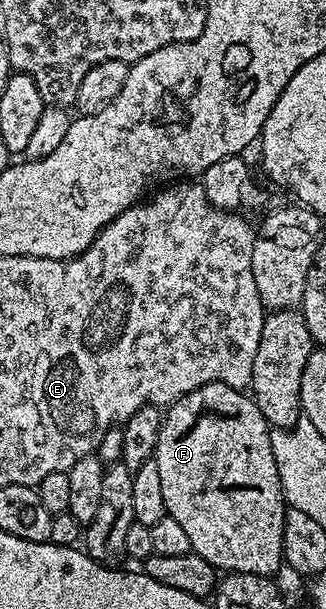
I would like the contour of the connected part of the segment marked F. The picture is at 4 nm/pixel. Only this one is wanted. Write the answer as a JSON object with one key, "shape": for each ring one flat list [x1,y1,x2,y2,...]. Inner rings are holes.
{"shape":[[208,383,199,389,195,389,189,395,179,397,170,403,164,412,159,429,159,441,153,454,155,465,159,465,159,481,163,488,163,505,165,513,183,528,193,546,192,552,203,558,204,561,221,573,235,574,257,574,276,576,276,571,283,567,285,550,283,549,283,525,285,524,285,512,287,504,285,495,281,492,279,481,279,469,275,465,275,453,271,453,271,428,263,413,259,413,257,402,253,400,244,390,223,385,222,383]]}

